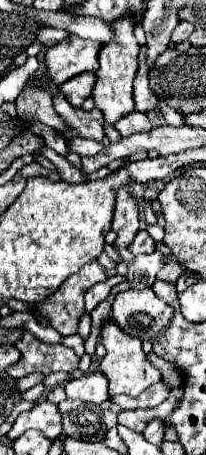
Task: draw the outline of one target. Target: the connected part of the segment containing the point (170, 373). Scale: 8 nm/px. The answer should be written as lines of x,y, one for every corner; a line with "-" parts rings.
148,353
146,357
148,357
148,361
150,361
156,369
160,369
160,373
162,373
162,381
164,381
164,383
168,383
170,387
178,387
178,385
182,385
180,373
176,371
176,367
174,367
172,363
160,359
160,357
154,355
154,353

